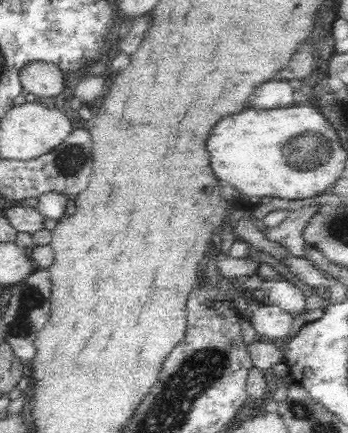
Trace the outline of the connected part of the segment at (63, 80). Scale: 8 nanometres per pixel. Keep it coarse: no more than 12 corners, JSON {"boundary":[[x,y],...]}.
{"boundary":[[48,61],[19,72],[33,97],[62,97],[67,73]]}

